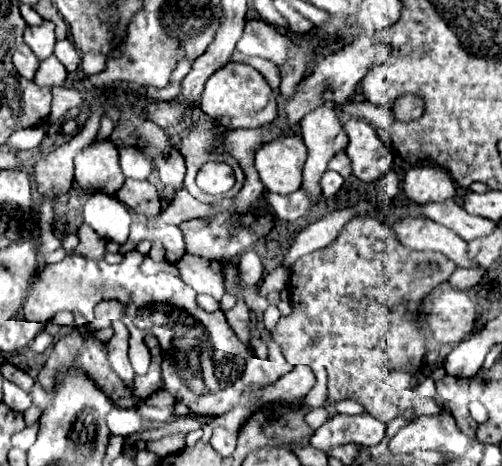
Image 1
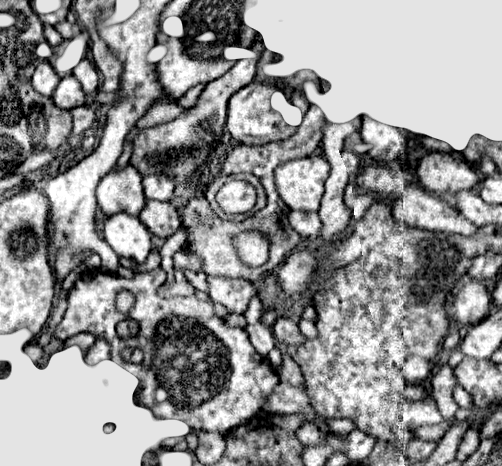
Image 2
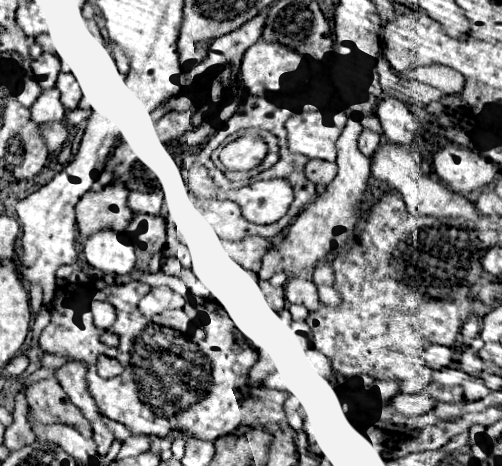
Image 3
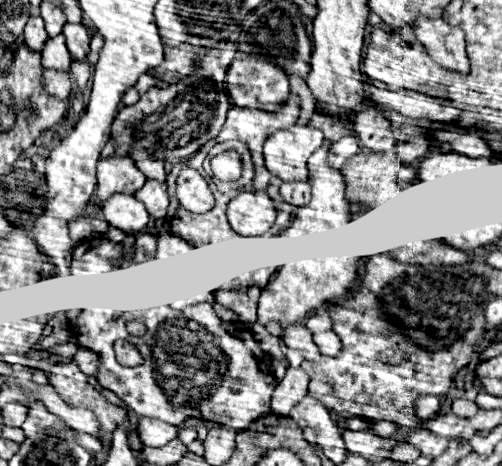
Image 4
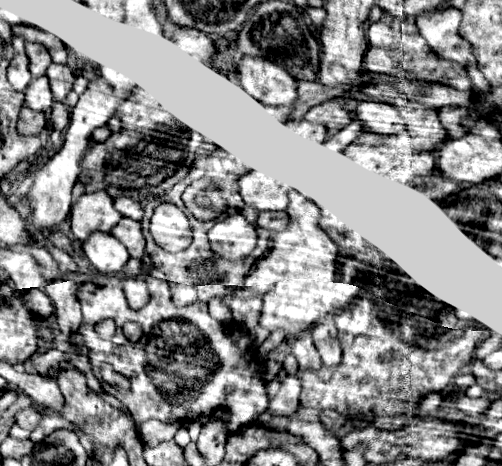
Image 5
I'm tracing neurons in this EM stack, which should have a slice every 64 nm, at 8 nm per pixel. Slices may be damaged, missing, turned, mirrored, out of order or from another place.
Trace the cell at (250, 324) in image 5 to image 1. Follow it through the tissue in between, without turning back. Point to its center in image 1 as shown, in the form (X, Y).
(205, 276)

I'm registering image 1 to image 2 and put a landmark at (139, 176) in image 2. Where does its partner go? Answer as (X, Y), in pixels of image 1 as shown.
(117, 157)

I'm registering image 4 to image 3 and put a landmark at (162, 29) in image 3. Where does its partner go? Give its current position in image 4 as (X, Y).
(138, 5)

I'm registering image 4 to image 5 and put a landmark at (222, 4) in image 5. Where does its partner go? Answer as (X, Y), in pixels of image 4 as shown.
(217, 15)

